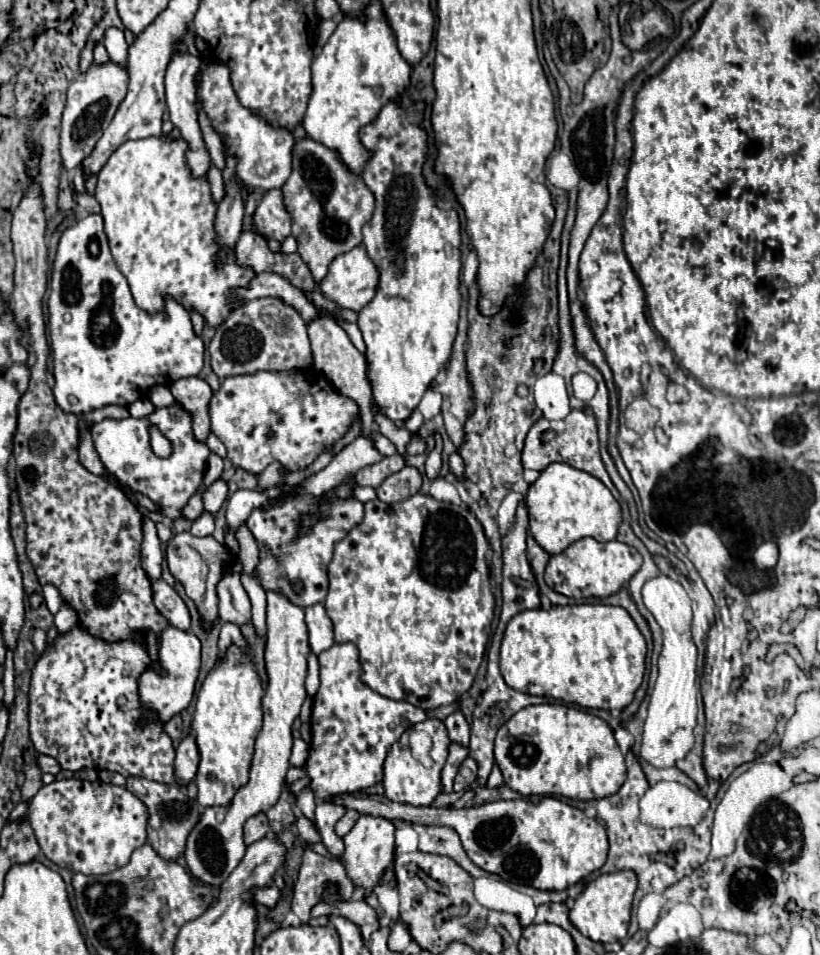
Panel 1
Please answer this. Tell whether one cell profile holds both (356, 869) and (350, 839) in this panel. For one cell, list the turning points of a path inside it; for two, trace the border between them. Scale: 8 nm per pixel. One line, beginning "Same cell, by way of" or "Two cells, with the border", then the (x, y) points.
Same cell, by way of (352, 855)

